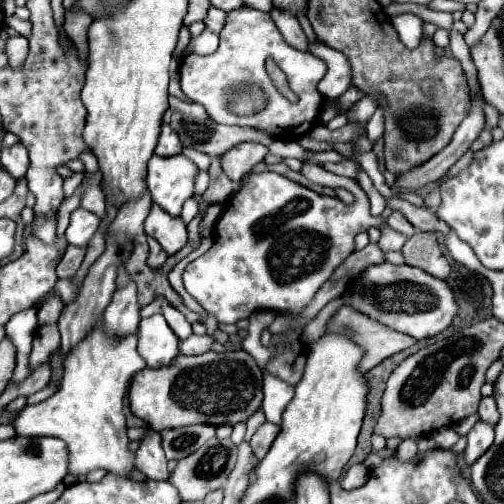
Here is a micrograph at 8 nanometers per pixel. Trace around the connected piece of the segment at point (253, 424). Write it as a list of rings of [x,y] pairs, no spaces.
[[[260,408],[256,414],[252,414],[252,416],[248,418],[248,432],[246,432],[244,440],[249,442],[252,438],[252,434],[256,432],[256,428],[258,428],[258,426],[260,426],[264,420],[266,420],[266,418],[264,418],[264,412],[262,412],[262,408]]]

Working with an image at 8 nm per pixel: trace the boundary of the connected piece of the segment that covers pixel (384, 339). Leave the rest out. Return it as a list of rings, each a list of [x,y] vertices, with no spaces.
[[[342,306],[328,322],[326,326],[328,334],[344,334],[354,344],[358,344],[364,350],[364,358],[358,364],[360,372],[368,372],[374,366],[378,366],[384,358],[406,350],[416,340],[412,336],[394,332],[386,328],[384,324],[352,310],[350,306]]]

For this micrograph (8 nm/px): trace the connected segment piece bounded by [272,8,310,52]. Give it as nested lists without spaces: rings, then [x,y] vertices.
[[[274,8],[274,10],[272,10],[272,18],[274,18],[276,26],[282,30],[284,40],[286,40],[290,46],[296,46],[296,48],[302,50],[302,52],[306,52],[306,50],[310,52],[310,48],[308,48],[308,38],[306,38],[306,34],[304,34],[304,30],[300,28],[300,22],[298,22],[296,16]]]

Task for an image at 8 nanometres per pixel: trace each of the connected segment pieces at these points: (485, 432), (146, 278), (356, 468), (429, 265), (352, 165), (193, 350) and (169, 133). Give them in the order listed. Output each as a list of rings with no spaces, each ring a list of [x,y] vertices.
[[[476,422],[466,438],[468,438],[468,444],[464,450],[464,460],[466,460],[466,466],[472,466],[492,446],[494,428],[484,422]]]
[[[196,216],[190,224],[188,224],[188,244],[184,246],[181,250],[179,250],[176,254],[169,256],[166,260],[164,266],[160,268],[160,270],[152,270],[148,264],[146,264],[146,258],[148,258],[148,242],[146,242],[146,234],[142,232],[142,234],[138,234],[136,238],[134,238],[134,252],[132,252],[132,256],[126,260],[126,272],[136,280],[136,284],[138,284],[138,292],[140,292],[140,304],[144,306],[144,304],[150,304],[152,300],[154,300],[154,296],[164,296],[174,308],[178,308],[186,318],[188,318],[188,322],[202,322],[202,318],[196,314],[196,312],[192,312],[192,310],[188,310],[186,308],[186,304],[182,302],[182,298],[180,298],[180,294],[176,292],[176,290],[172,290],[172,286],[170,286],[170,282],[168,282],[168,272],[172,270],[172,268],[183,258],[186,258],[194,248],[198,248],[200,246],[200,232],[198,232],[198,224],[200,224],[200,216]]]
[[[354,464],[354,466],[350,466],[348,472],[344,474],[340,486],[346,488],[346,490],[360,488],[360,486],[364,486],[364,482],[368,482],[368,476],[370,476],[370,472],[368,472],[368,468],[366,468],[364,464]]]
[[[418,232],[412,238],[408,238],[402,248],[402,254],[406,258],[406,264],[418,266],[440,280],[444,280],[450,274],[450,264],[442,254],[434,232]]]
[[[344,160],[344,162],[338,162],[338,164],[324,164],[326,170],[338,174],[338,176],[346,176],[346,178],[352,178],[352,180],[358,180],[358,172],[360,172],[360,166],[354,162],[354,160]]]
[[[192,334],[190,338],[180,342],[180,352],[182,354],[204,354],[210,350],[214,338],[212,336],[196,336]]]
[[[168,124],[162,126],[160,140],[158,140],[158,146],[156,146],[154,152],[156,152],[158,156],[164,156],[164,158],[168,158],[168,156],[176,156],[176,154],[182,152],[180,138],[178,138],[178,134],[176,134]]]

